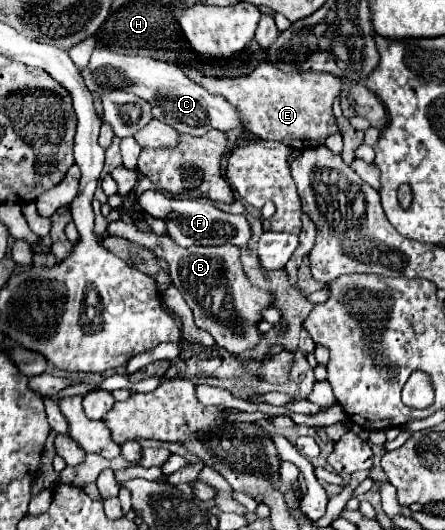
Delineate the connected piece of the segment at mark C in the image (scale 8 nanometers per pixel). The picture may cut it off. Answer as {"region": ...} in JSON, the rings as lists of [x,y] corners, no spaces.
{"region":[[[95,48],[89,64],[81,70],[81,76],[87,88],[95,94],[103,94],[105,90],[127,90],[145,98],[147,102],[157,106],[153,108],[153,116],[173,126],[181,134],[203,136],[209,130],[229,132],[235,128],[243,128],[239,110],[235,110],[231,102],[203,90],[203,86],[199,86],[197,82],[187,80],[187,74],[183,74],[181,68],[167,62],[159,62],[147,56],[125,56],[107,48]]]}

